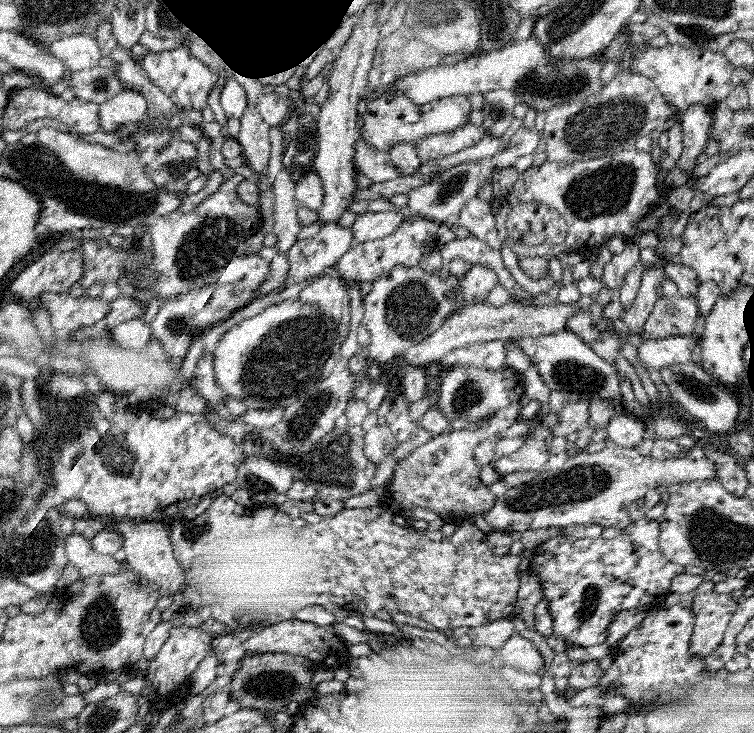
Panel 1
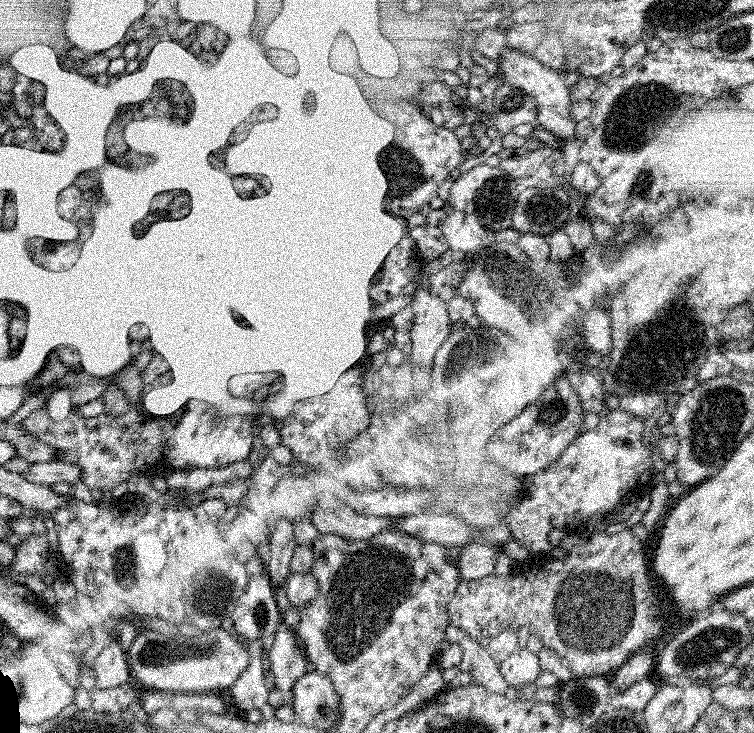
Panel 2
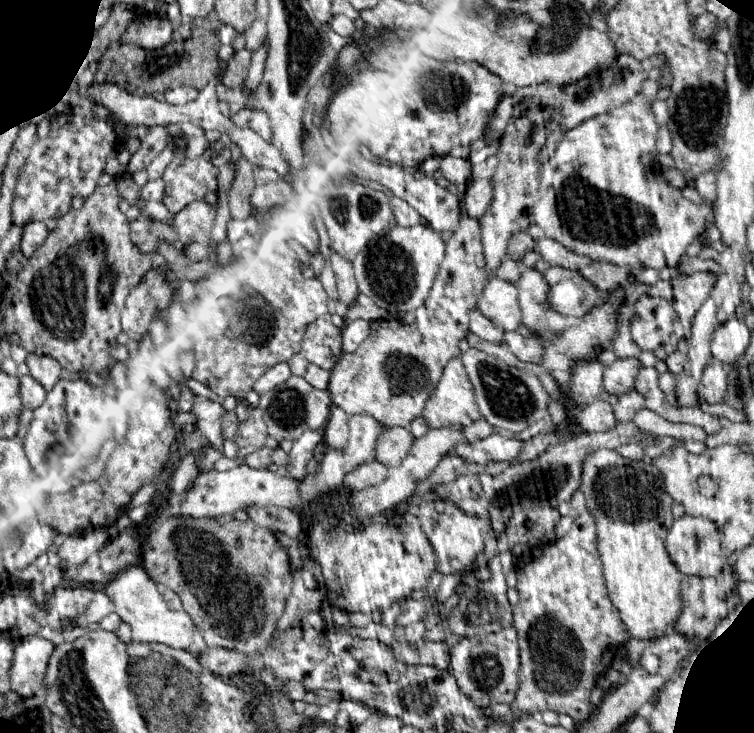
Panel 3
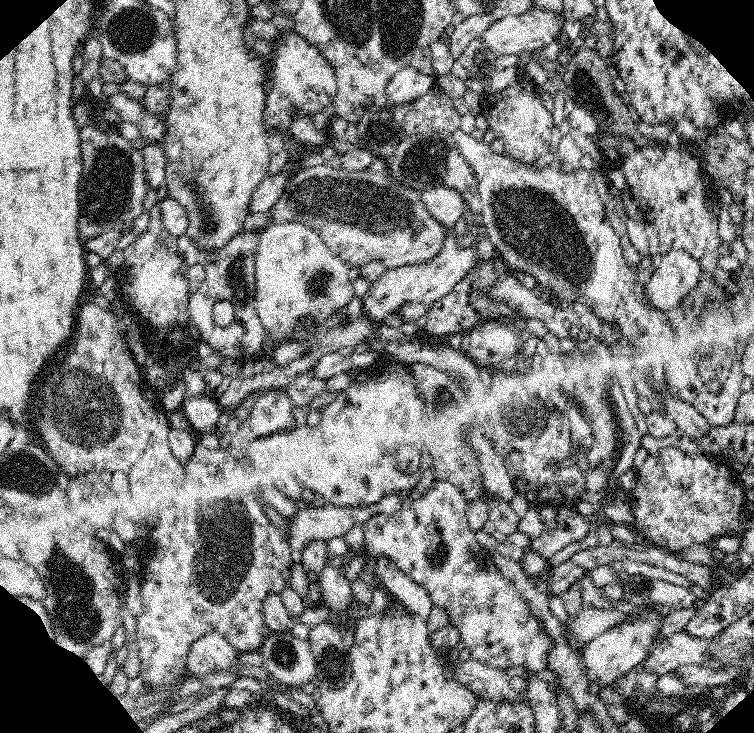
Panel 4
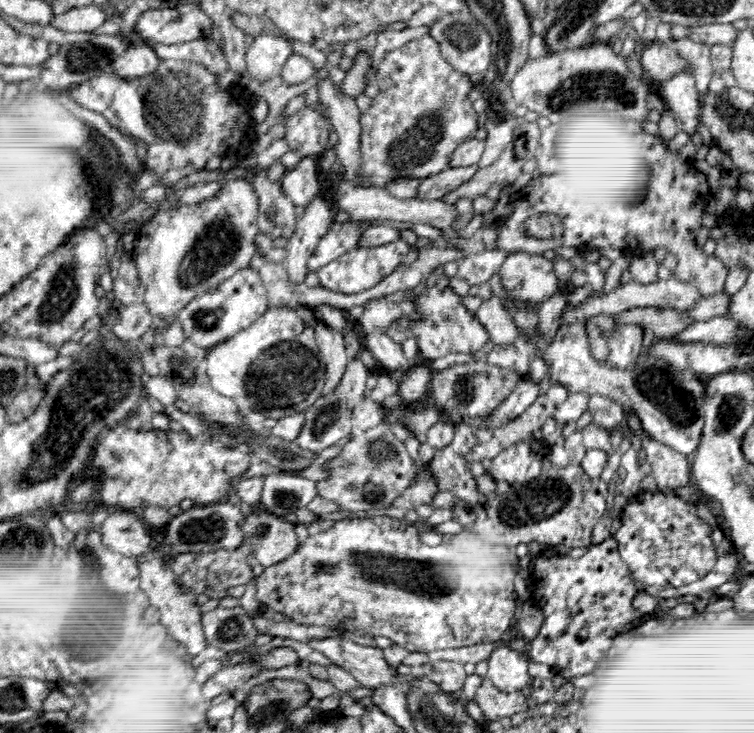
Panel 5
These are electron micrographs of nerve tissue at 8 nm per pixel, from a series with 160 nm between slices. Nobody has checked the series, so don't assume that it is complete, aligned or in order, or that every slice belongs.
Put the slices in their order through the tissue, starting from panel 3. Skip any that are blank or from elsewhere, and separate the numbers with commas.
3, 1, 5, 2, 4

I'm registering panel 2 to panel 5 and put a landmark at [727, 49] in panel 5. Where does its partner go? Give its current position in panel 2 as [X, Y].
[61, 682]

